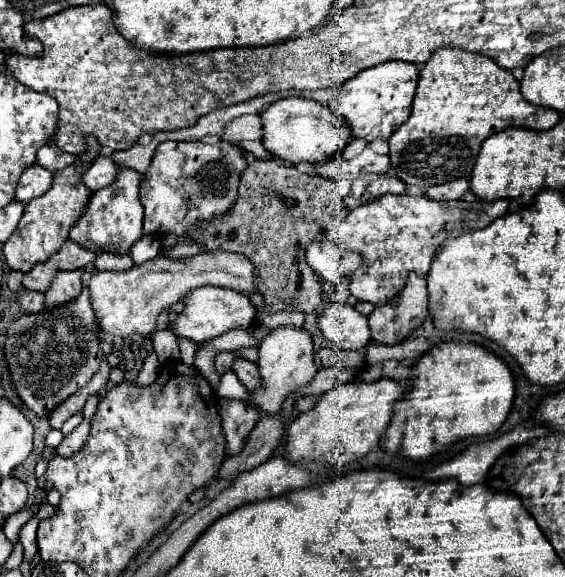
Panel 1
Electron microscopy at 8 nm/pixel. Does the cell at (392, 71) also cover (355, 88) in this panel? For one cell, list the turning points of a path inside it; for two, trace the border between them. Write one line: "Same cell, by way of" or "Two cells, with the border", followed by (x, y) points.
Same cell, by way of (373, 80)

